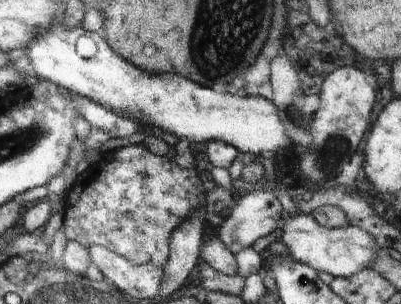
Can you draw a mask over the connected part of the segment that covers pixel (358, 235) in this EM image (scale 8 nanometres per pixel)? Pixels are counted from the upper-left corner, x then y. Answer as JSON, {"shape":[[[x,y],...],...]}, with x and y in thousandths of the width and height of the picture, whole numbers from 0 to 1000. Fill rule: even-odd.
{"shape":[[[776,704],[723,714],[701,730],[701,757],[706,793],[726,845],[733,845],[738,859],[776,872],[776,882],[793,895],[818,895],[833,911],[865,914],[910,882],[925,885],[940,832],[950,822],[940,783],[920,763],[870,737],[840,753],[803,747],[791,737]]]}

